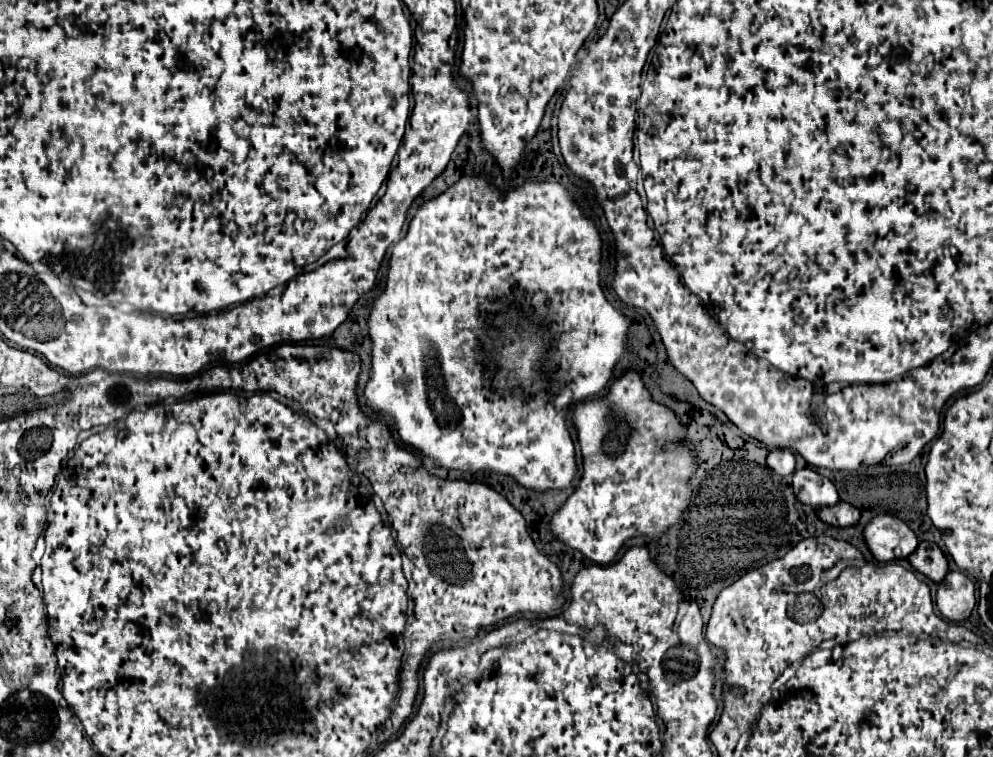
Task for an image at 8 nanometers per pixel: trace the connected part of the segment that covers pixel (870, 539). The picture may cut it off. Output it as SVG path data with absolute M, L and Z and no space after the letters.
M880 514L870 520L864 528L864 540L880 562L908 558L918 546L914 532L902 520L888 514Z

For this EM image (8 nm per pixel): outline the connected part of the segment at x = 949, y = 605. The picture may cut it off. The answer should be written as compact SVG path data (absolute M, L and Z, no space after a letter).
M948 572L938 584L936 606L940 614L952 622L966 620L976 606L974 582L964 572Z

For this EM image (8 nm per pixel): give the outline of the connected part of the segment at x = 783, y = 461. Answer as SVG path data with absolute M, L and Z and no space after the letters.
M776 448L776 450L772 450L768 454L768 466L780 476L790 476L796 470L796 458L794 458L794 454L790 450Z

